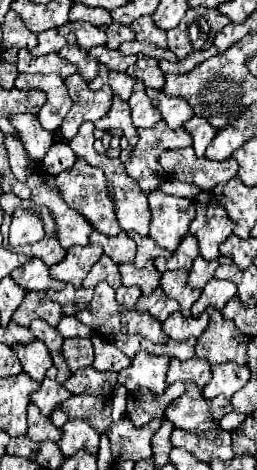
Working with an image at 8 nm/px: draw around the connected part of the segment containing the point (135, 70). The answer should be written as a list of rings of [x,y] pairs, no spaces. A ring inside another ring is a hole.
[[[138,54],[138,62],[128,68],[128,74],[142,80],[146,88],[162,90],[164,86],[164,72],[158,66],[158,60],[148,58],[146,54]]]

